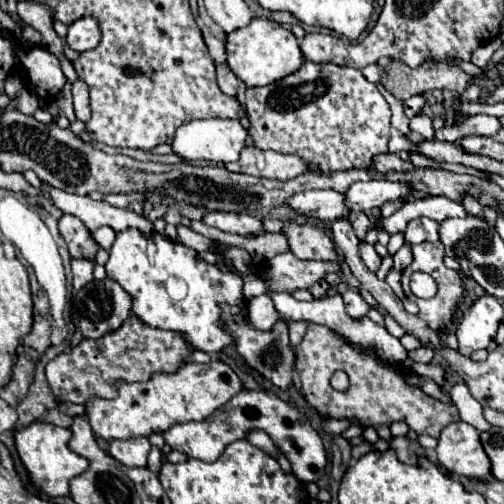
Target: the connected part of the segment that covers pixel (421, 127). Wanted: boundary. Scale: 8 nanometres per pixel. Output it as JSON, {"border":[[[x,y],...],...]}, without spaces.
{"border":[[[417,114],[413,120],[411,120],[411,132],[417,136],[417,138],[423,138],[423,140],[431,140],[435,136],[435,130],[433,130],[433,120],[425,114]]]}

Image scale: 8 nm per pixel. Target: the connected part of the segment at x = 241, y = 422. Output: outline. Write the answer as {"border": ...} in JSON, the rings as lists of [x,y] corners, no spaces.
{"border":[[[245,390],[237,394],[231,402],[227,402],[217,414],[201,422],[175,424],[167,432],[163,432],[163,438],[173,450],[179,450],[191,458],[213,462],[223,454],[227,444],[235,440],[243,440],[247,430],[251,428],[261,428],[271,436],[271,440],[287,454],[291,462],[291,472],[301,482],[305,484],[315,482],[323,474],[325,464],[327,464],[327,454],[325,454],[325,446],[317,430],[311,426],[307,416],[301,414],[295,406],[291,406],[289,402],[265,390]]]}

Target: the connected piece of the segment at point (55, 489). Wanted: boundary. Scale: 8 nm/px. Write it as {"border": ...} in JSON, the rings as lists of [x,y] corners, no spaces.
{"border":[[[41,420],[31,422],[27,428],[21,428],[15,432],[17,452],[35,484],[41,486],[41,490],[49,496],[67,496],[69,494],[69,482],[71,478],[83,474],[87,470],[87,460],[83,456],[71,452],[69,448],[71,430],[59,428]]]}

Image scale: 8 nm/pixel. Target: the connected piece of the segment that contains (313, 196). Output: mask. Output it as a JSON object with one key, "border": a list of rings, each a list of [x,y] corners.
{"border":[[[309,190],[293,194],[287,204],[307,218],[333,220],[349,218],[347,204],[343,204],[343,192],[337,190]]]}

